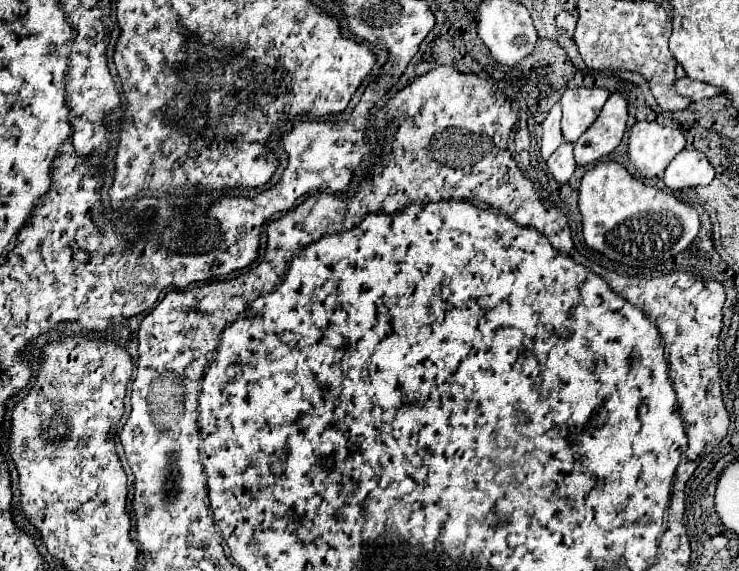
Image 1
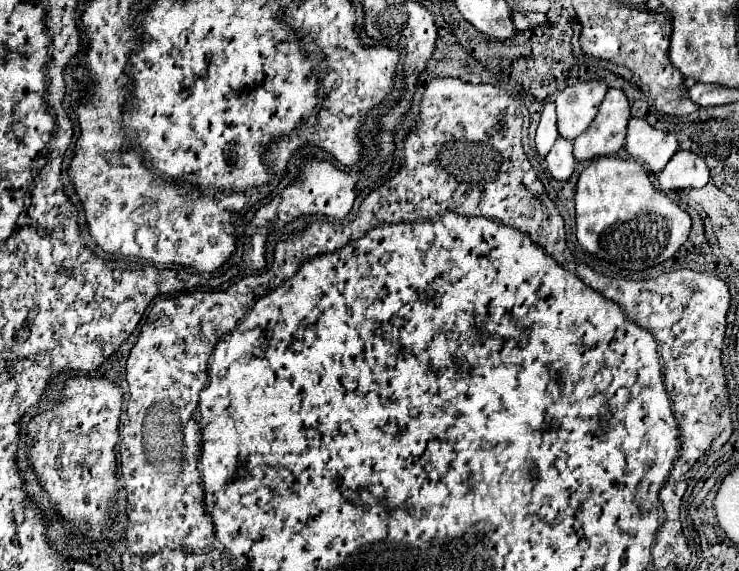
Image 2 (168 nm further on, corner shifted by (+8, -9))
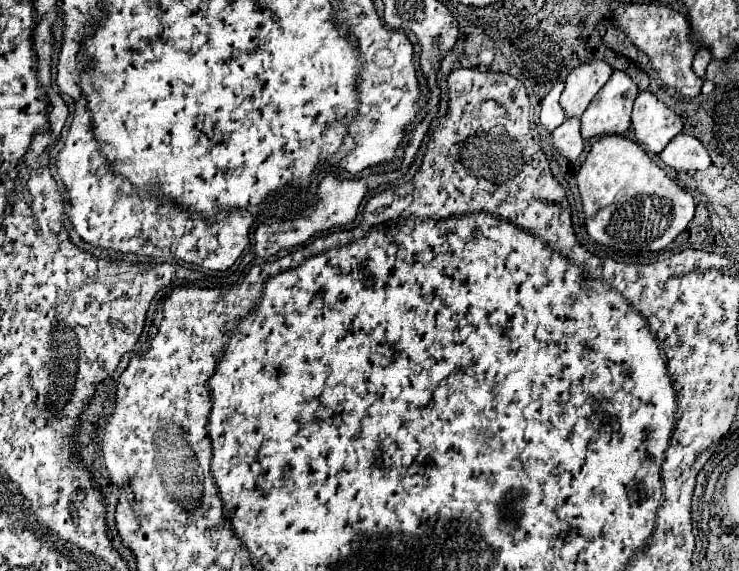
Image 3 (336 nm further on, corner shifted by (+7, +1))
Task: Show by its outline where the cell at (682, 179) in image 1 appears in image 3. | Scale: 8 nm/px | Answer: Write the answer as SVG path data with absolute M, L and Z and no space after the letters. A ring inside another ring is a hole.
M678 134L660 154L662 162L666 166L670 166L676 172L688 172L688 170L706 170L712 162L710 156L706 152L706 148L702 146L700 140L696 140L694 136L686 136L686 134Z

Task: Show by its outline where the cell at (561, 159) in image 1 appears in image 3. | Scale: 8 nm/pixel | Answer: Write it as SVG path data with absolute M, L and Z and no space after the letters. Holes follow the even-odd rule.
M566 118L564 124L552 132L552 142L554 142L554 148L568 162L574 162L584 150L584 140L580 136L580 120L578 118Z

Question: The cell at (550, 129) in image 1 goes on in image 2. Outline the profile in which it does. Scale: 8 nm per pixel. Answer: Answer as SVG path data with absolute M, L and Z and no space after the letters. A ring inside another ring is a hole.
M545 104L539 126L537 126L537 136L535 136L537 152L541 156L545 156L549 152L549 148L553 146L553 142L557 140L557 136L559 136L559 132L557 132L557 124L555 124L555 106Z

